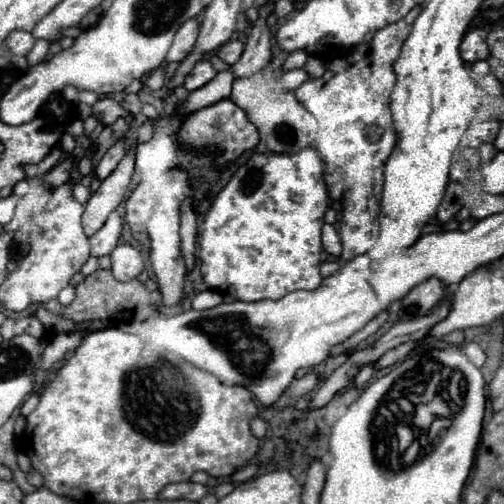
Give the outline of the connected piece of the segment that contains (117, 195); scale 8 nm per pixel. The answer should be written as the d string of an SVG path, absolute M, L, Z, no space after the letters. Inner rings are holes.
M129 150L125 158L117 164L117 168L101 182L99 190L91 194L83 212L83 230L87 236L95 234L105 224L109 212L119 206L131 184L133 168L135 168L135 152Z

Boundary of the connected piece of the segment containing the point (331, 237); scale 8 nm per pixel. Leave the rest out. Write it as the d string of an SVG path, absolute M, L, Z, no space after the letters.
M325 224L325 226L323 226L321 240L323 240L323 248L325 248L329 254L333 254L333 256L339 256L339 254L341 254L341 238L339 238L337 230L335 230L331 224Z

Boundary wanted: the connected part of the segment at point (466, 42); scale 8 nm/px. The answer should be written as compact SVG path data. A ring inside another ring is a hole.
M469 28L467 34L463 36L461 42L461 58L465 62L477 62L477 60L487 60L489 48L487 48L487 28Z

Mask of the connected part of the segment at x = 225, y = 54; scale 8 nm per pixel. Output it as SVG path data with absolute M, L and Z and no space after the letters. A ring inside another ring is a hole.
M229 40L215 54L227 64L235 64L241 58L241 52L243 52L243 42L241 40Z

